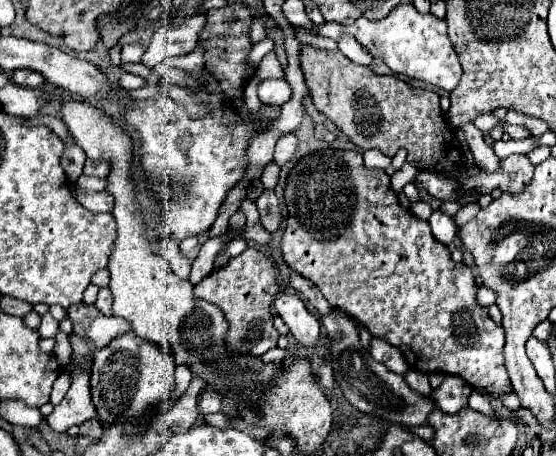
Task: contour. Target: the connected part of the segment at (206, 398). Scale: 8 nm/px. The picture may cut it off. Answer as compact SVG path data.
M213 389L203 391L201 397L199 397L199 409L201 409L203 415L217 413L221 409L221 395L217 391L213 391Z

